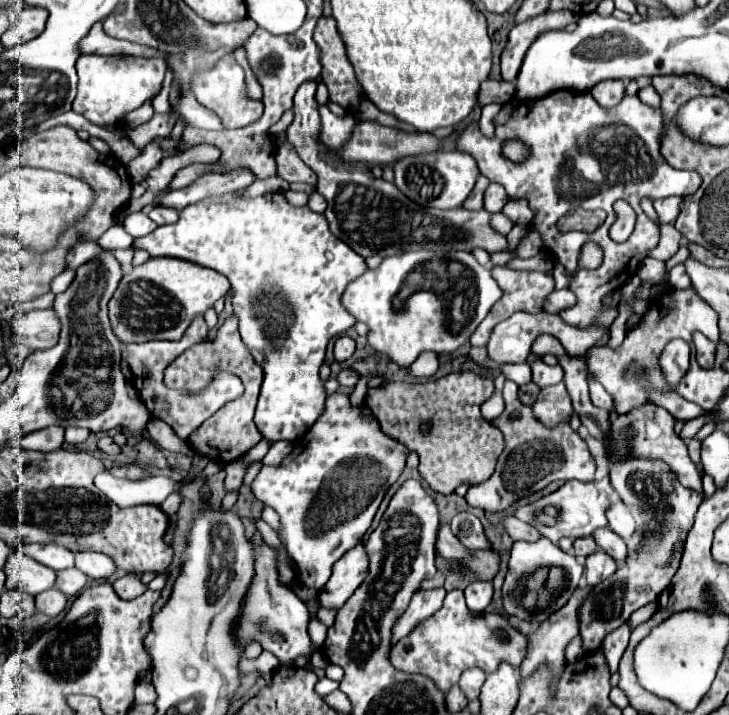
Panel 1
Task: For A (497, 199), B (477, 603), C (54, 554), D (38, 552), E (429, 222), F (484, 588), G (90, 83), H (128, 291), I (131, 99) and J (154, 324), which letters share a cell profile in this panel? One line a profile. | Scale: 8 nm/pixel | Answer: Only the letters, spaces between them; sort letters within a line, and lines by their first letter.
A
B F
C D
E
G I
H J

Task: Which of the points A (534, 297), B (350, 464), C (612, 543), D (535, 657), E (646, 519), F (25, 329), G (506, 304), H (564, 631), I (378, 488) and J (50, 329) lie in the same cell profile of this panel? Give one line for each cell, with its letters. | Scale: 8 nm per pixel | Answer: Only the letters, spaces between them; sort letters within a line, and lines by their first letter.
A G
B I
C
D H
E
F J

